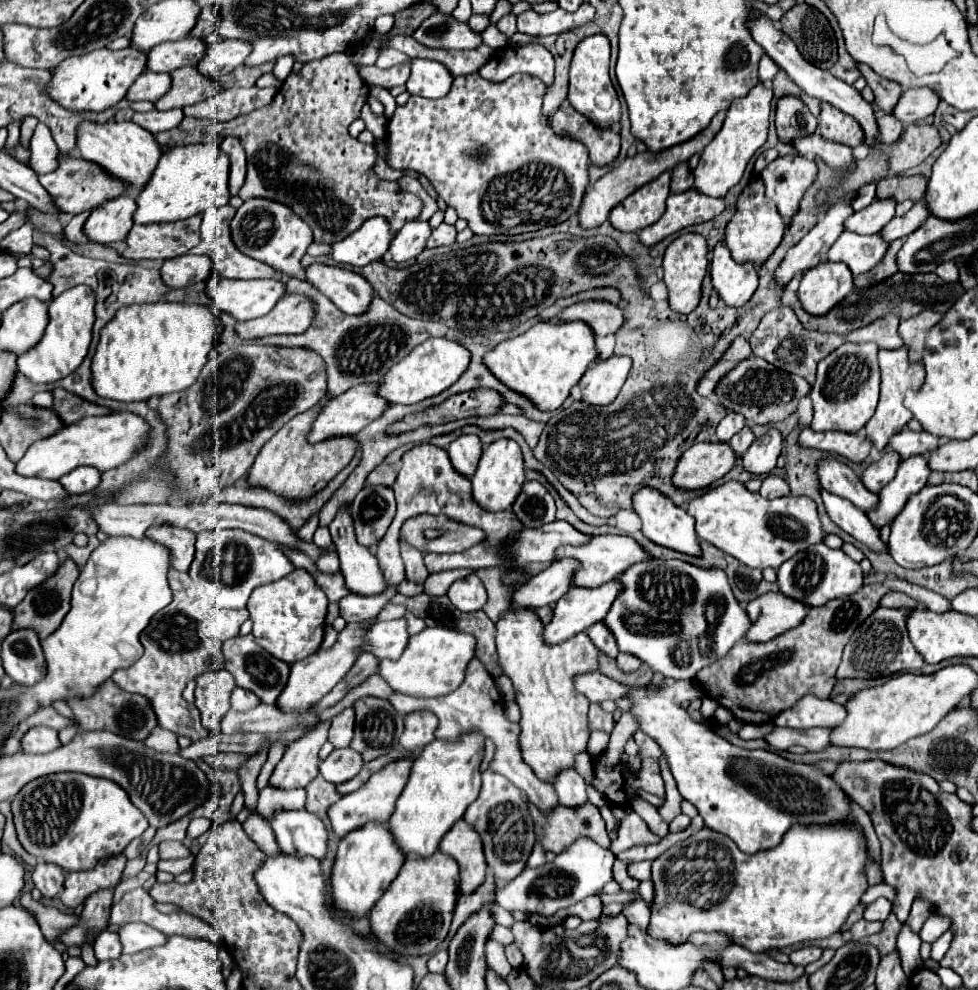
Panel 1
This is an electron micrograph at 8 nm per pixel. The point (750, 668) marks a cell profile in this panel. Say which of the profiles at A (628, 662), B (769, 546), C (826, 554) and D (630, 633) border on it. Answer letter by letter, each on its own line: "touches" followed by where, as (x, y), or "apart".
A: apart
B: apart
C: touches (837, 597)
D: touches (721, 657)

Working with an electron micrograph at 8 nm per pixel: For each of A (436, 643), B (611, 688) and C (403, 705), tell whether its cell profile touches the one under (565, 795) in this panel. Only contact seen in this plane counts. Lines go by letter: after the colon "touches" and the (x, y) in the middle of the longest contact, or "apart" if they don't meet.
A: apart
B: apart
C: touches (556, 793)

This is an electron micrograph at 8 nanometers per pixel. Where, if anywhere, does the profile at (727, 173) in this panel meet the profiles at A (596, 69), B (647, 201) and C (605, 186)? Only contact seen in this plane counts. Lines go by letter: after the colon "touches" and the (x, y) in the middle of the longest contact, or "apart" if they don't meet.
A: apart
B: apart
C: touches (716, 134)

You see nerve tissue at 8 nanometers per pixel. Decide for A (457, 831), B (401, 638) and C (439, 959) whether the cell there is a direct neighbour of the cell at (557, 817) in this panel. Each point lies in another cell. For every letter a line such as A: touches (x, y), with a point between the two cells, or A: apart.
A: apart
B: apart
C: apart

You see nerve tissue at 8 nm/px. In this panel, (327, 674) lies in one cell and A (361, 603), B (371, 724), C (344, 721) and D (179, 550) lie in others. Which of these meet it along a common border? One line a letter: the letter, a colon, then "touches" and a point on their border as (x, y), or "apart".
A: touches (370, 618)
B: apart
C: apart
D: apart

